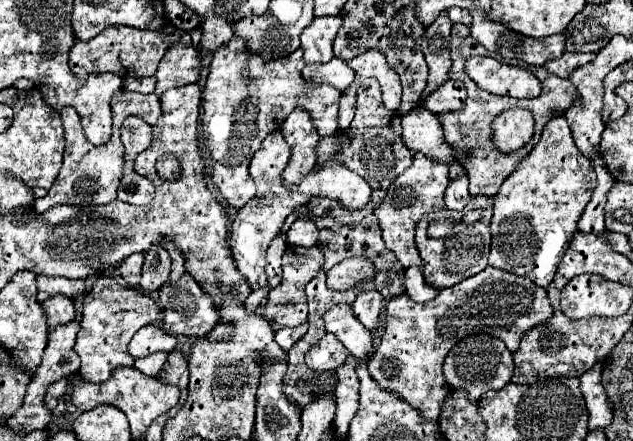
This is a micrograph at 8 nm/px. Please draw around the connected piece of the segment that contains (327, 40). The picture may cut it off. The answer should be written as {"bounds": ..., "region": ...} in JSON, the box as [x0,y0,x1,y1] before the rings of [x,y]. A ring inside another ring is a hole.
{"bounds":[301,16,341,64],"region":[[[341,16],[315,18],[301,34],[301,48],[307,64],[325,64],[333,58],[333,40],[341,26]]]}

